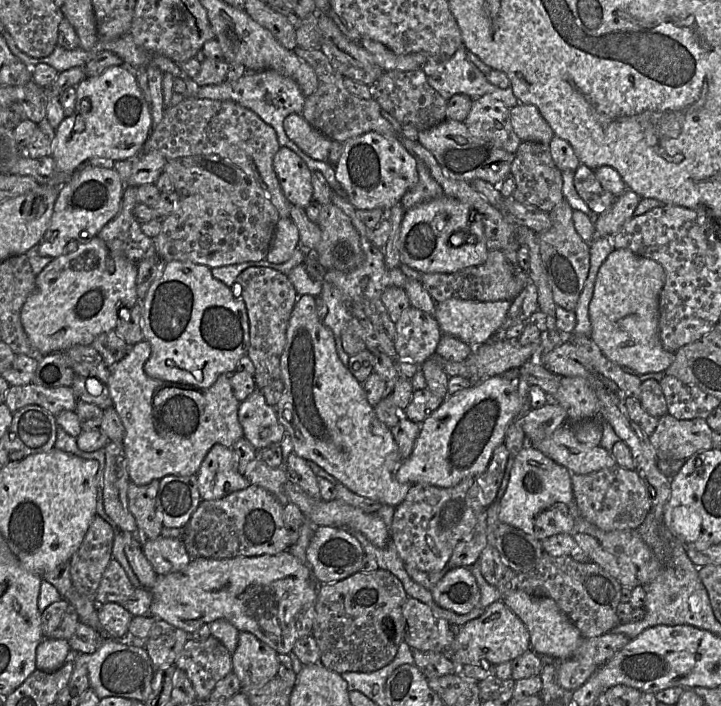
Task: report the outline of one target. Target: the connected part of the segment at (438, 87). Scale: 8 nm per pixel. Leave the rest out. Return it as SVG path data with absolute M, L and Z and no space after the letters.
M463 45L447 60L426 63L424 70L428 83L446 100L456 94L471 98L489 95L511 109L519 104L511 88L501 89L491 84L484 73L467 57L468 50Z

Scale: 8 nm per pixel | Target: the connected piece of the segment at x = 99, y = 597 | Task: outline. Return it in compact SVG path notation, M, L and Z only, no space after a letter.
M115 559L105 569L94 600L98 605L120 603L135 592L123 567Z

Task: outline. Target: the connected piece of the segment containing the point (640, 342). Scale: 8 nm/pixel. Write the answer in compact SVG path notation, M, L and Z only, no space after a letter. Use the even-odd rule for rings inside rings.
M614 249L597 273L589 305L591 338L609 360L622 368L631 368L637 375L665 372L675 359L675 354L663 347L659 335L659 296L664 283L665 271L660 263L629 249Z

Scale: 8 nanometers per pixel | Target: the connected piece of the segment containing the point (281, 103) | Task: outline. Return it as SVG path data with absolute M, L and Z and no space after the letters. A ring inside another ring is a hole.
M273 70L246 72L241 78L233 82L224 80L220 84L197 86L193 97L198 99L232 101L253 111L275 130L280 147L287 147L295 152L305 162L311 172L318 171L324 176L332 191L335 191L343 198L347 198L345 191L335 178L334 167L326 161L315 160L305 154L292 140L288 138L284 131L284 119L290 114L301 115L306 99L298 84L292 78Z

